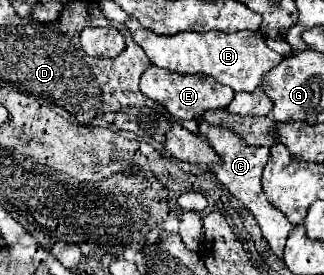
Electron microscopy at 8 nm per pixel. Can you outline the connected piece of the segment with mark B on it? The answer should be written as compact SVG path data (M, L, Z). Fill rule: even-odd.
M138 27L136 43L146 51L150 61L158 67L164 67L174 73L204 73L214 77L218 83L232 87L234 91L254 91L262 77L272 71L284 57L274 53L266 43L262 33L250 33L250 31L238 31L238 33L176 33L176 35L154 35L150 29Z

